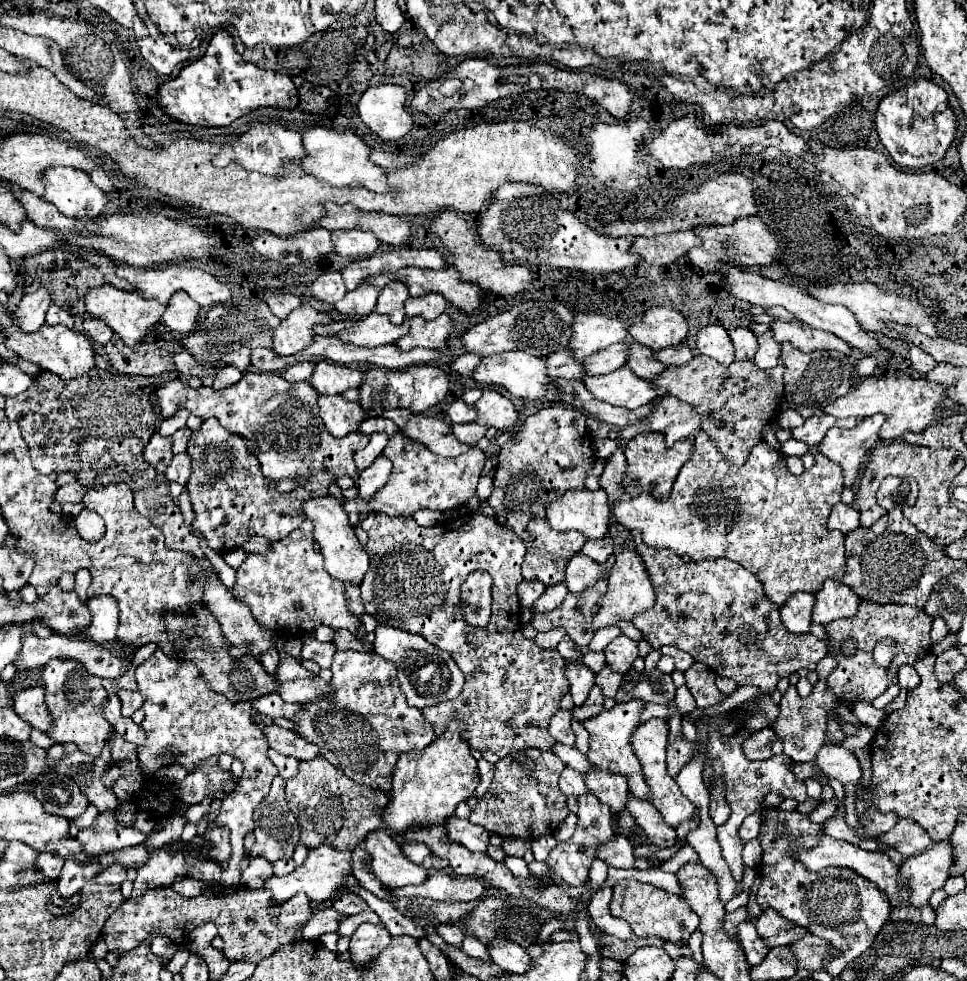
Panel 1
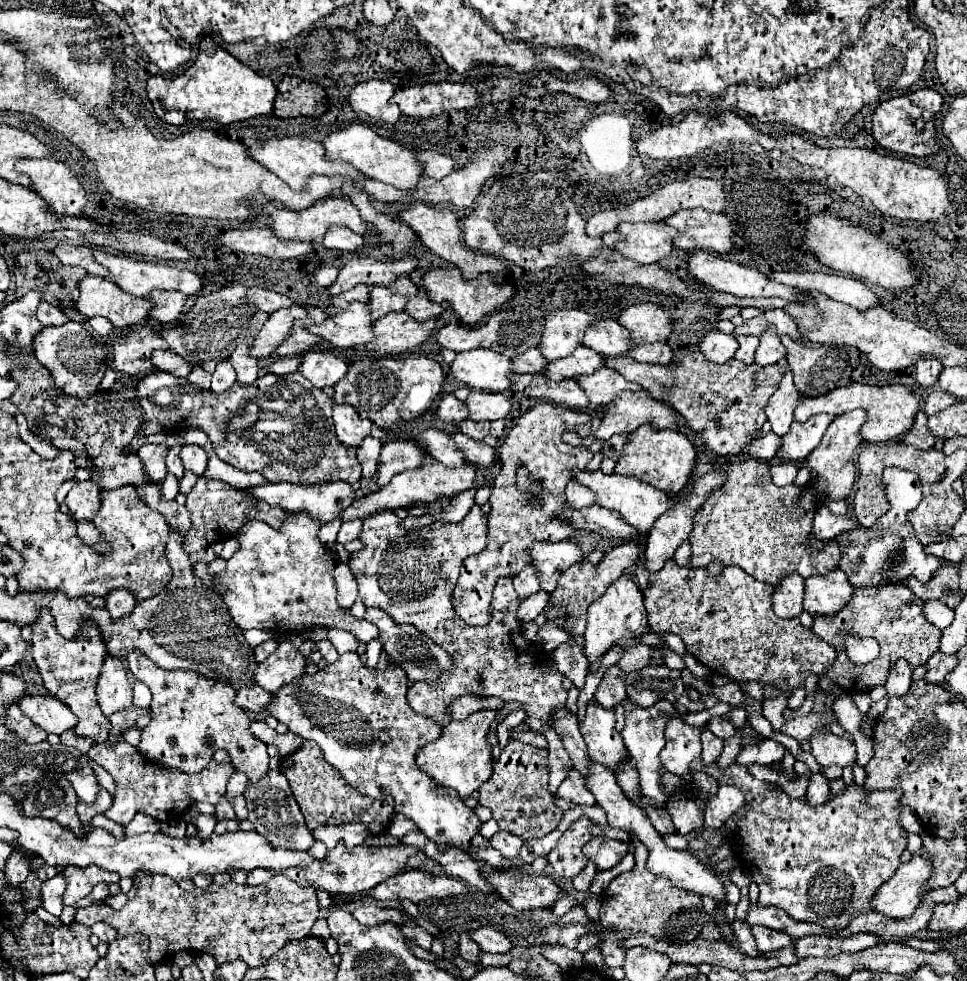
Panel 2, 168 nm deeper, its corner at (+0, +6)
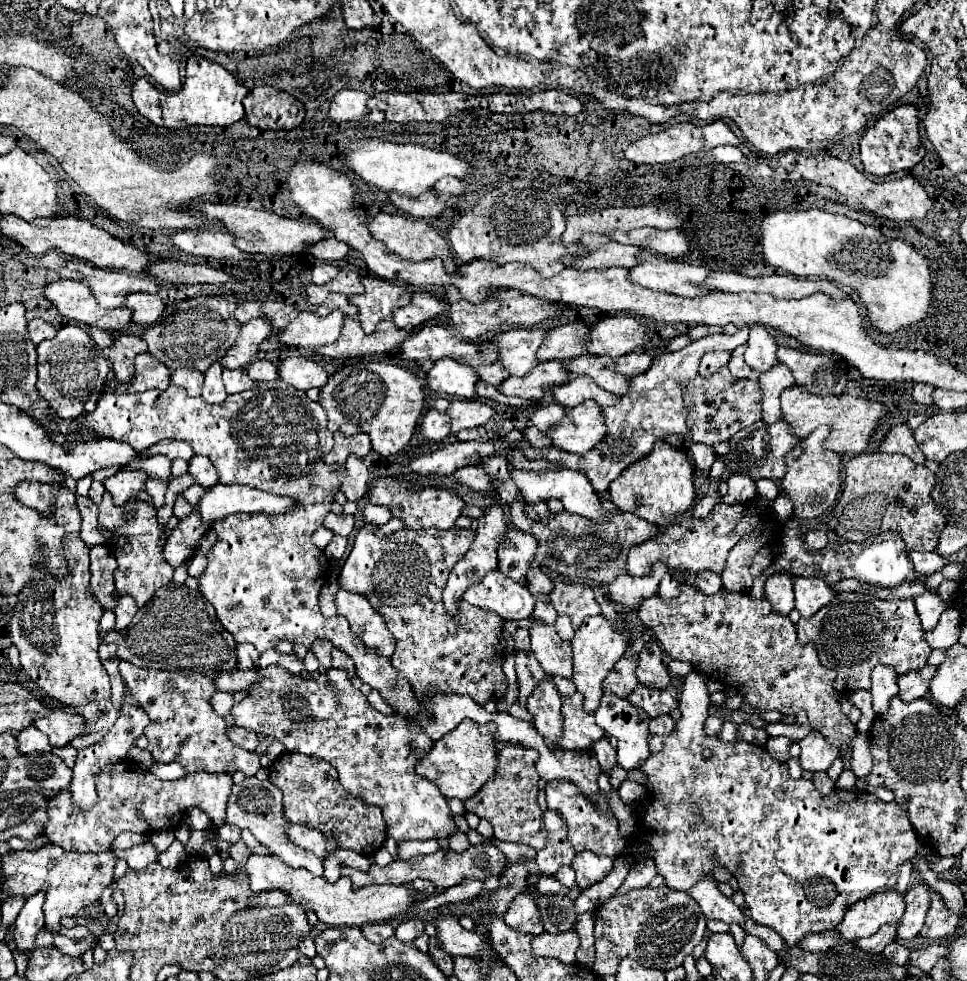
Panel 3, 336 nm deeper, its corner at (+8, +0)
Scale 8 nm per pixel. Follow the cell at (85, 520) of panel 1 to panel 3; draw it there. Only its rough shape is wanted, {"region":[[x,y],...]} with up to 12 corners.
{"region":[[108,546],[90,548],[90,592],[104,610],[118,602],[116,558]]}

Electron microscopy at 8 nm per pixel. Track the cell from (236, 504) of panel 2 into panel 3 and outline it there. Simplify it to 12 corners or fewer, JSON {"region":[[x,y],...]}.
{"region":[[198,510],[182,520],[164,544],[164,560],[178,568],[196,554],[208,532]]}

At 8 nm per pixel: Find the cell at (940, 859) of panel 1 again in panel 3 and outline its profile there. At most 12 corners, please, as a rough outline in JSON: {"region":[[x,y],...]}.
{"region":[[896,890],[852,904],[834,928],[858,940],[904,916]]}

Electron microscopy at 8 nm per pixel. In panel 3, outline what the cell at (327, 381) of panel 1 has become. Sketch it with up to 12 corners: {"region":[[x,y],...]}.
{"region":[[284,358],[278,376],[298,388],[322,388],[328,374],[316,362]]}

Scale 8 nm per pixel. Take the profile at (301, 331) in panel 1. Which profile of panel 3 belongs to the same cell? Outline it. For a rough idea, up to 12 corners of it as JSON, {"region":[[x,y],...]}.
{"region":[[262,316],[242,324],[222,358],[230,370],[246,368],[272,324]]}

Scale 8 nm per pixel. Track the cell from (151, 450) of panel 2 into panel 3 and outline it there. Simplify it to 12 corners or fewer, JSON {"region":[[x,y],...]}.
{"region":[[122,468],[106,478],[116,506],[138,496],[148,480],[144,472]]}

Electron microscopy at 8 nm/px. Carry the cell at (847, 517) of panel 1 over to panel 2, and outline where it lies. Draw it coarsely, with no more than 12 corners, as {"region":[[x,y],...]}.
{"region":[[826,506],[814,516],[818,540],[858,528],[854,518],[836,516]]}

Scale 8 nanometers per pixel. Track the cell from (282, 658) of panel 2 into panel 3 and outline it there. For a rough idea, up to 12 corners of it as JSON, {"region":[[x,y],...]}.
{"region":[[254,670],[222,672],[214,678],[216,690],[248,690],[258,678]]}

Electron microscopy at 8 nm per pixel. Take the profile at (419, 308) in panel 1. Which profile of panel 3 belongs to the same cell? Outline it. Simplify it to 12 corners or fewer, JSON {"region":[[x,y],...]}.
{"region":[[414,292],[406,308],[394,312],[398,328],[416,328],[442,314],[444,300]]}

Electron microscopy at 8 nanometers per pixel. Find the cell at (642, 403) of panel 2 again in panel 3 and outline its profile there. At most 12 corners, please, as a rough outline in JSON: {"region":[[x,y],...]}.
{"region":[[594,400],[568,408],[546,434],[582,456],[606,436]]}

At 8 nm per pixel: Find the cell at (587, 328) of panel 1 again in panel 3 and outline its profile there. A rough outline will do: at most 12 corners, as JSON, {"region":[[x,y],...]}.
{"region":[[510,330],[494,340],[498,362],[524,376],[546,330]]}

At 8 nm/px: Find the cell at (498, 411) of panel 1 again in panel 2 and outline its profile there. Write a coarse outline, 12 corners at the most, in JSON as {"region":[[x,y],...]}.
{"region":[[472,390],[470,420],[500,420],[510,414],[506,394]]}

